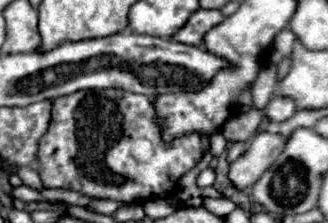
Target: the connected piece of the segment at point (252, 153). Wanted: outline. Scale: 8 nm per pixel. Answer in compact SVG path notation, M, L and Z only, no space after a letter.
M257 132L251 146L229 166L229 180L237 190L247 190L259 180L259 176L275 162L275 156L283 150L285 138L281 134Z

